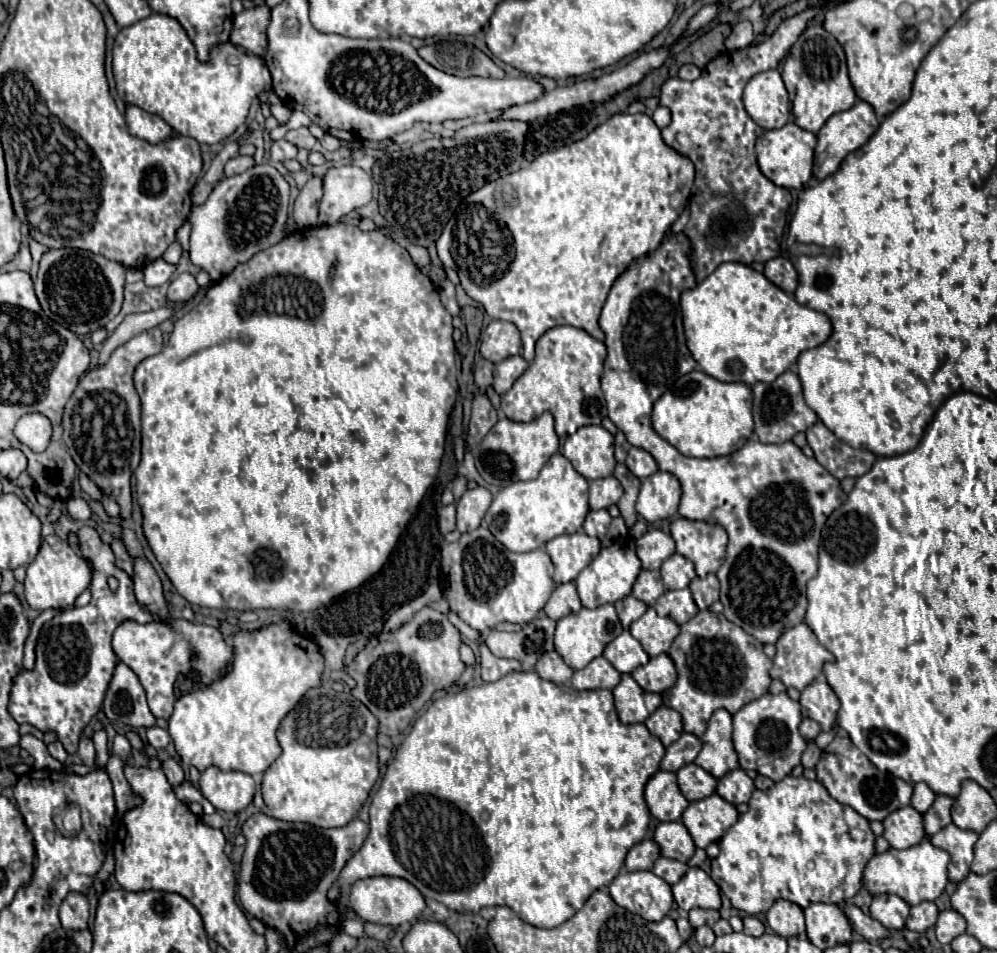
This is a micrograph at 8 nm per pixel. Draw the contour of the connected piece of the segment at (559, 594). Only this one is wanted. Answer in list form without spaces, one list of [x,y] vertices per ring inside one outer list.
[[[573,582],[559,584],[555,588],[555,592],[551,594],[549,602],[545,604],[545,614],[551,620],[561,620],[563,616],[567,616],[571,612],[579,612],[579,610],[581,610],[581,602],[579,602],[579,596],[577,596]]]

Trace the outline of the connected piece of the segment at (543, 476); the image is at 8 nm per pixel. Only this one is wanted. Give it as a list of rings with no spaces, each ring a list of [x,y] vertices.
[[[563,454],[551,456],[539,476],[529,482],[513,482],[493,498],[483,522],[489,532],[511,552],[531,552],[555,536],[575,534],[581,530],[589,512],[589,484]]]

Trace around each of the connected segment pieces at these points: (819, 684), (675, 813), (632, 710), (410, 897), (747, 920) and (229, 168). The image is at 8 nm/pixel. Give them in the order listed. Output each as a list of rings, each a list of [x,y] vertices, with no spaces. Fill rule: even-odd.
[[[815,680],[801,692],[801,712],[803,716],[821,724],[823,732],[837,726],[839,698],[825,680]]]
[[[655,772],[645,786],[645,800],[651,814],[661,822],[681,820],[683,810],[689,806],[677,786],[675,772]]]
[[[623,674],[621,682],[613,688],[615,708],[623,724],[645,722],[647,716],[661,706],[661,694],[645,692],[631,674]]]
[[[373,876],[373,878],[357,880],[351,886],[351,890],[349,890],[349,906],[365,922],[401,926],[401,924],[417,920],[417,916],[425,910],[425,898],[405,878],[397,878],[397,876]]]
[[[743,916],[743,926],[743,932],[751,936],[761,936],[765,932],[765,926],[757,916]]]
[[[235,156],[235,158],[231,158],[231,160],[225,164],[223,178],[229,178],[229,176],[235,176],[235,174],[241,174],[241,172],[245,172],[245,170],[251,168],[251,166],[255,166],[253,156]]]

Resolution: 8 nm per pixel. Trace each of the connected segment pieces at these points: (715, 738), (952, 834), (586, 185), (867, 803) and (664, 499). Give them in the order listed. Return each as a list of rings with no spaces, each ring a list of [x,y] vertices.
[[[721,708],[713,712],[701,740],[703,748],[695,758],[697,766],[701,766],[715,778],[725,776],[739,766],[737,752],[731,742],[731,714],[727,710]]]
[[[949,824],[947,828],[939,830],[935,836],[931,836],[931,842],[937,848],[943,848],[951,854],[951,862],[947,866],[949,882],[961,882],[971,872],[973,862],[973,846],[977,842],[977,834],[973,830],[961,830],[955,824]]]
[[[615,114],[587,138],[545,152],[527,168],[493,180],[467,196],[437,240],[437,252],[443,266],[457,270],[465,292],[483,304],[491,318],[513,322],[519,328],[523,358],[531,362],[535,342],[553,326],[575,326],[603,340],[597,320],[611,284],[633,258],[645,256],[661,244],[671,224],[679,218],[679,210],[671,206],[671,194],[679,190],[683,200],[685,196],[689,198],[693,176],[691,160],[663,142],[661,130],[651,116]]]
[[[837,734],[833,742],[823,750],[821,760],[815,766],[817,780],[827,788],[827,792],[841,804],[851,806],[867,820],[885,820],[895,808],[907,806],[913,794],[913,786],[893,774],[879,772],[865,754],[861,754],[847,734]]]
[[[655,472],[641,482],[641,490],[637,496],[637,512],[647,522],[665,520],[677,514],[679,498],[679,480],[669,472]]]

